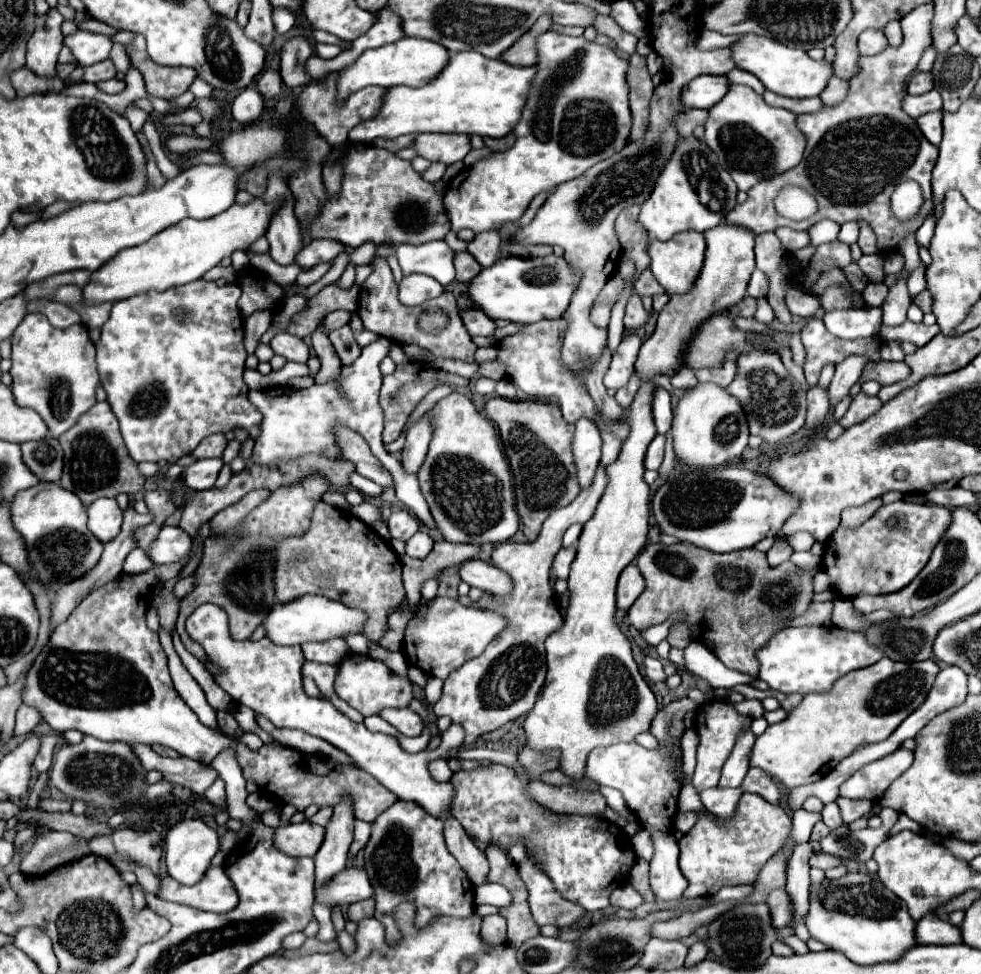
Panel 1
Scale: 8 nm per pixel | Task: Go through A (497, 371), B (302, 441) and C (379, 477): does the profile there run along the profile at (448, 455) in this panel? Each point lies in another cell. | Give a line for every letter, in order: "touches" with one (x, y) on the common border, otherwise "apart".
A: apart
B: touches (426, 501)
C: apart

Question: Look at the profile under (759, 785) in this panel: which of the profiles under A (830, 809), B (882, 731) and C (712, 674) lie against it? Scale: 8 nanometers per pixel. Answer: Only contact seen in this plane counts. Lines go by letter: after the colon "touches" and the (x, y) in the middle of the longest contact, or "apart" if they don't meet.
A: apart
B: touches (766, 774)
C: apart

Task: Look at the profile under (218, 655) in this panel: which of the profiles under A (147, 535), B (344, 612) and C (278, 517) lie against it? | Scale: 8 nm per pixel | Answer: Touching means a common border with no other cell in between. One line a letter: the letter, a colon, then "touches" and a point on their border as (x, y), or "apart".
A: apart
B: touches (279, 644)
C: touches (199, 642)

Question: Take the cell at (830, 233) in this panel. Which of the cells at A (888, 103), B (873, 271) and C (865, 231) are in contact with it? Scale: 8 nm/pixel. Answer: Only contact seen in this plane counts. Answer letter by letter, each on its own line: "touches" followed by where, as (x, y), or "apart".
A: touches (825, 218)
B: apart
C: apart

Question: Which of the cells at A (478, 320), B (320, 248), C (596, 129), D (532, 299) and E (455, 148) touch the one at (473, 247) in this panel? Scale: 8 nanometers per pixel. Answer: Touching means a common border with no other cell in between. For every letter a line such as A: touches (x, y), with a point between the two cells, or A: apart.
A: apart
B: apart
C: touches (487, 230)
D: touches (492, 263)
E: apart

